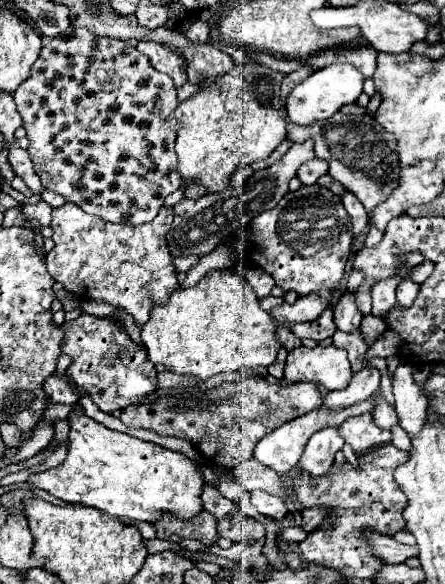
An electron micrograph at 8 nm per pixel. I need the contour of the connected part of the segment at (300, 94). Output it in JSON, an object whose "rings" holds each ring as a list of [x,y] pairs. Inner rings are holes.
{"rings":[[[348,62],[330,64],[322,70],[316,70],[288,94],[288,98],[286,98],[288,118],[290,118],[290,122],[302,124],[302,126],[312,124],[314,120],[326,120],[332,114],[336,114],[342,106],[354,104],[356,98],[362,94],[362,84],[364,84],[362,72]]]}

